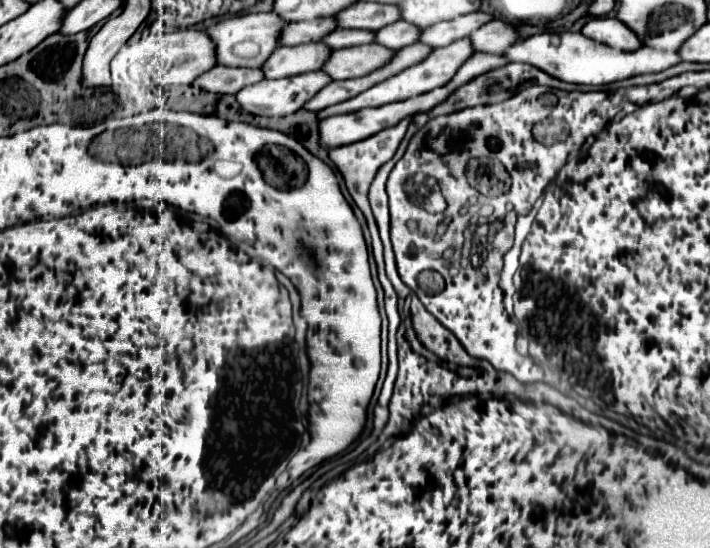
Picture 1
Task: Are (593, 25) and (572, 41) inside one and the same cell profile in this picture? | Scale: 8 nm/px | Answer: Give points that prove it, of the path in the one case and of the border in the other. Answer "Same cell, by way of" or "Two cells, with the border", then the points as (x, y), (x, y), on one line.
Two cells, with the border (581, 31), (588, 38), (593, 38), (618, 50), (634, 51), (639, 50), (643, 45)

